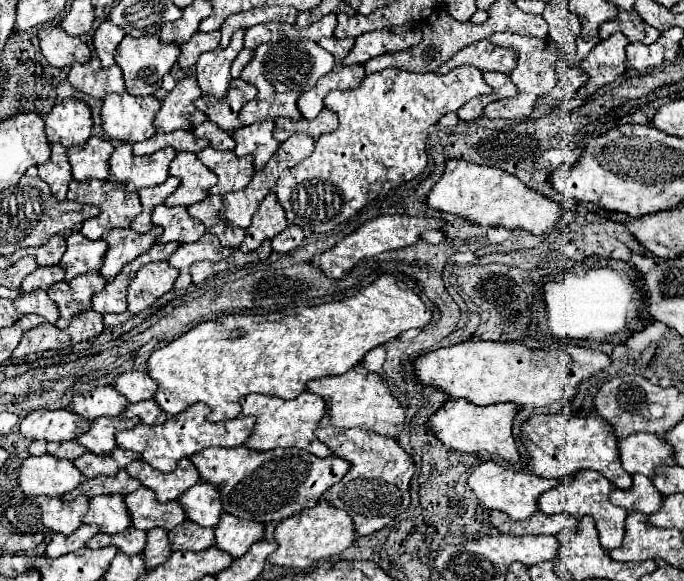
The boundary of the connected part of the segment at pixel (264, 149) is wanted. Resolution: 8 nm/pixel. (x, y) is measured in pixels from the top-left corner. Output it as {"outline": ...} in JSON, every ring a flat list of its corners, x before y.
{"outline":[[266,120,266,122,256,122,250,126,242,126,238,130,234,130,232,138,236,140,236,156,252,156,254,158,254,170,262,170,268,160,272,158,272,154,278,150,278,142,272,136,274,130,274,122]]}

